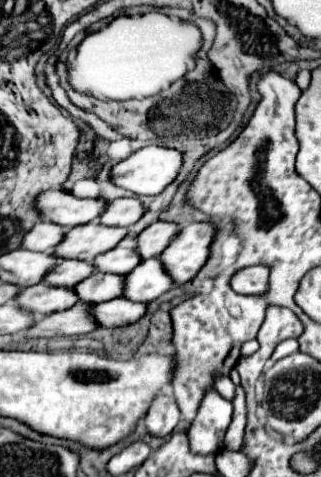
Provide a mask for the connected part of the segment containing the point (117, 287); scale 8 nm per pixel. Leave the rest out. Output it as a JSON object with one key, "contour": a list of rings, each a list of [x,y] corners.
{"contour":[[[95,272],[91,278],[79,282],[75,290],[79,290],[81,302],[107,302],[123,294],[123,282],[125,282],[123,274]]]}

